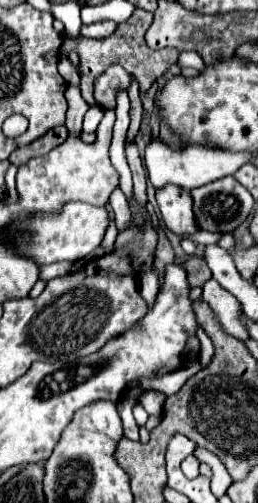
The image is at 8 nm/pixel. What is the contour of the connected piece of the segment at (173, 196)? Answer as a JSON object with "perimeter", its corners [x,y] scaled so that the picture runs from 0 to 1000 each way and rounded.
{"perimeter":[[[640,370],[609,378],[609,406],[632,429],[640,449],[671,465],[748,465],[764,461],[756,429],[748,429],[748,402],[740,390],[694,370]]]}

